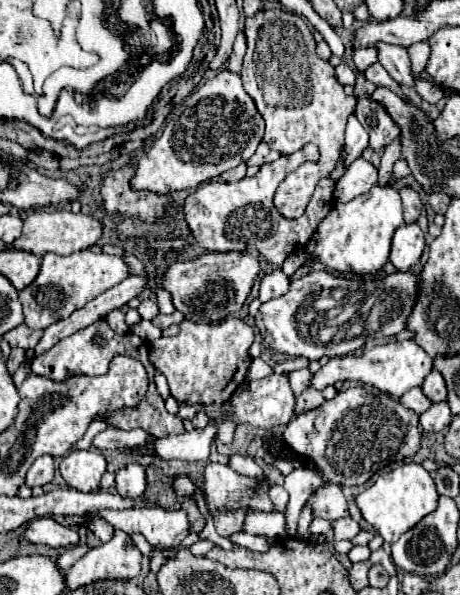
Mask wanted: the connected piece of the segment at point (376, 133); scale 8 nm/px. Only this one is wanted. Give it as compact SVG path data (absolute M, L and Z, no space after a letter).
M371 97L359 99L355 115L369 133L369 145L367 145L369 149L383 151L385 145L389 145L395 137L399 137L399 127L395 127L387 111L383 111L383 107L379 107L379 103L375 103Z

